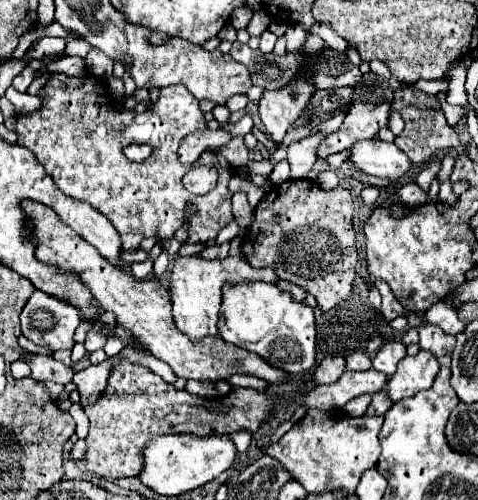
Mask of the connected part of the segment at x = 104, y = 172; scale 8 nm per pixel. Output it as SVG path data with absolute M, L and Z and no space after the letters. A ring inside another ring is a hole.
M54 73L52 79L42 87L40 95L44 97L42 109L38 109L32 115L22 115L16 117L16 133L18 133L18 143L22 147L32 149L36 159L42 163L46 173L54 179L60 191L66 195L90 203L96 211L106 215L110 223L116 227L118 235L122 237L122 249L134 251L138 243L146 237L156 237L158 241L172 239L174 233L184 225L184 211L182 207L186 201L192 201L196 205L196 215L188 221L188 237L190 241L208 241L214 239L224 225L228 225L232 217L232 193L228 191L228 181L234 175L232 167L226 167L226 171L218 171L218 185L206 195L190 195L190 191L184 189L182 185L182 175L196 165L210 165L216 167L216 157L210 149L206 149L200 159L194 165L182 165L176 157L182 139L194 131L204 131L206 129L206 119L204 113L198 107L198 99L188 93L184 85L170 85L160 91L160 99L154 103L154 111L146 113L134 113L134 111L124 111L124 109L112 109L110 99L108 99L108 89L102 83L102 89L96 91L94 87L94 77L92 75L82 75L82 77L66 77L62 73ZM130 143L146 143L152 147L152 155L140 163L132 163L124 157L122 149Z

